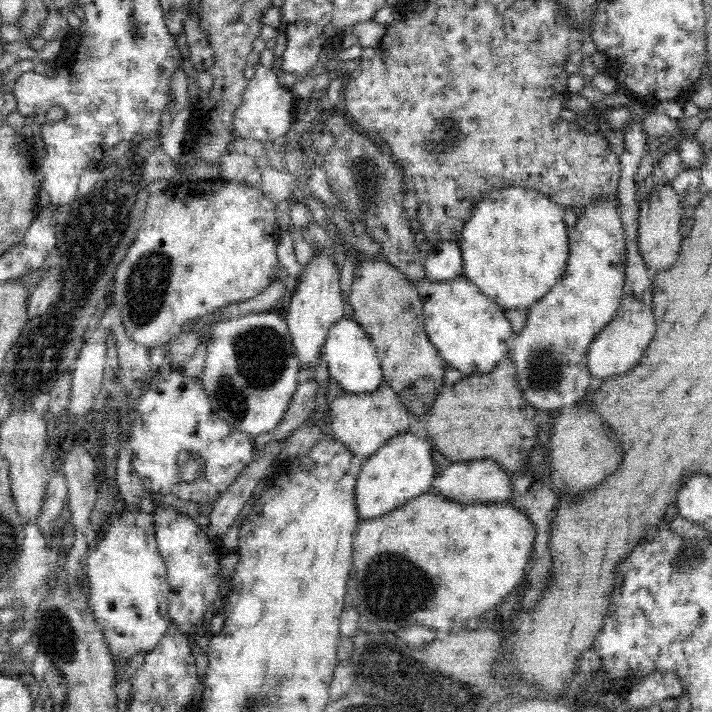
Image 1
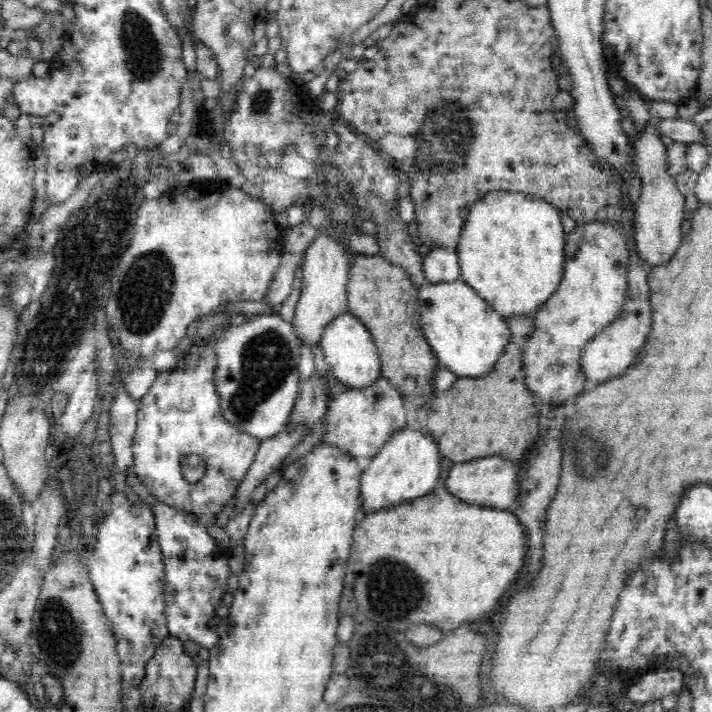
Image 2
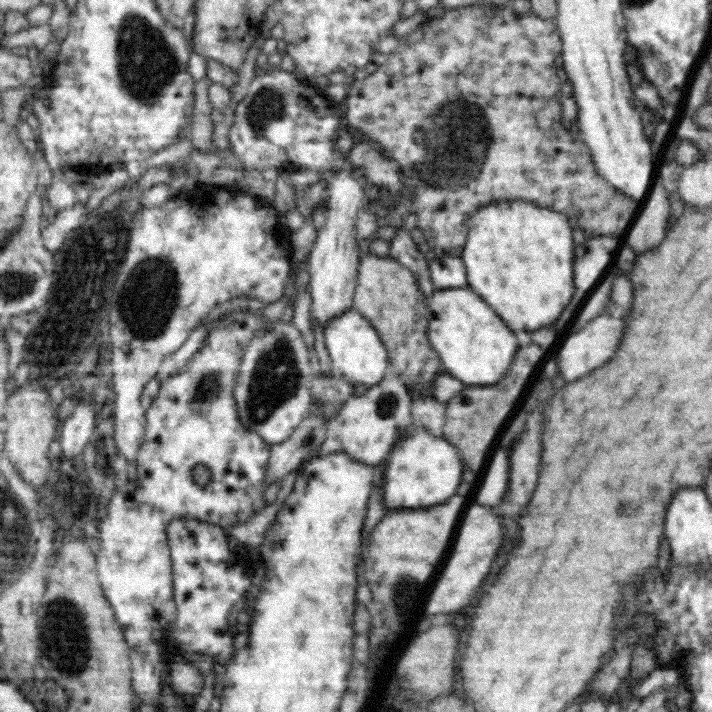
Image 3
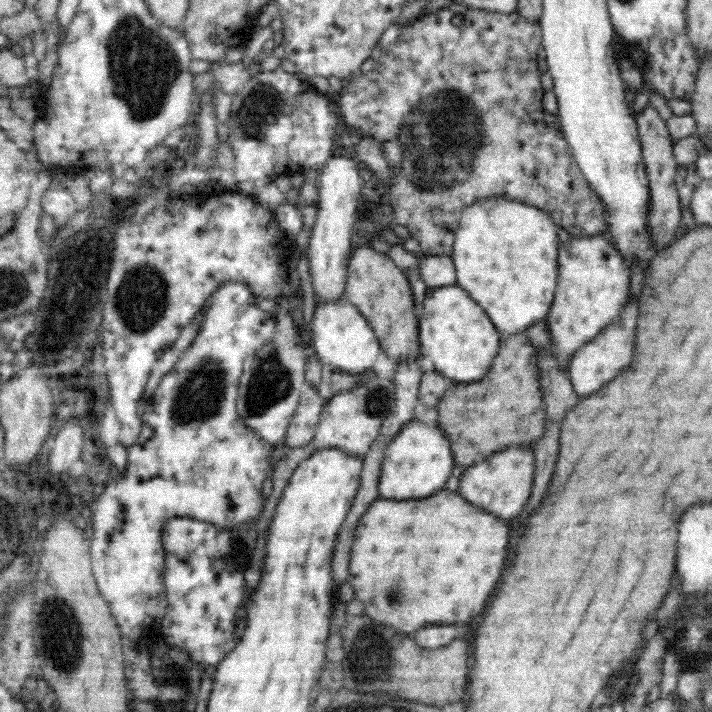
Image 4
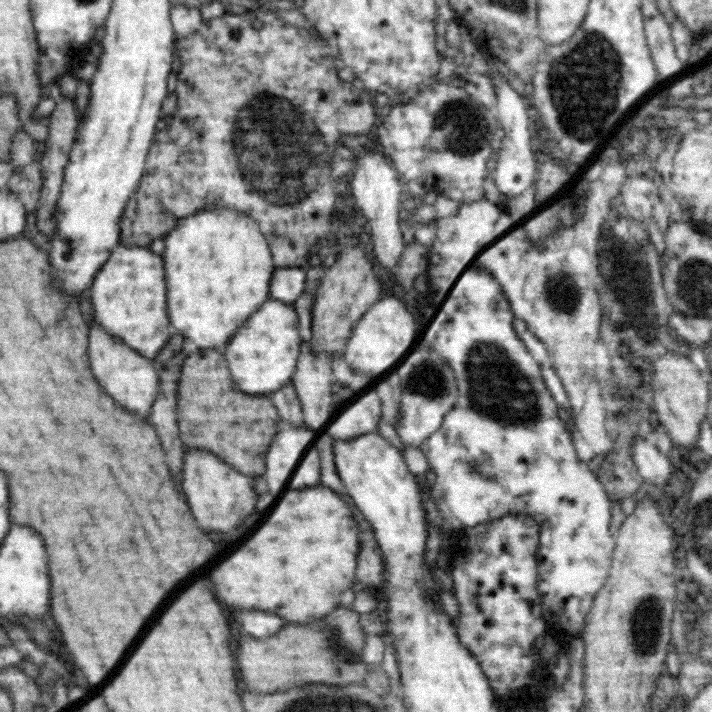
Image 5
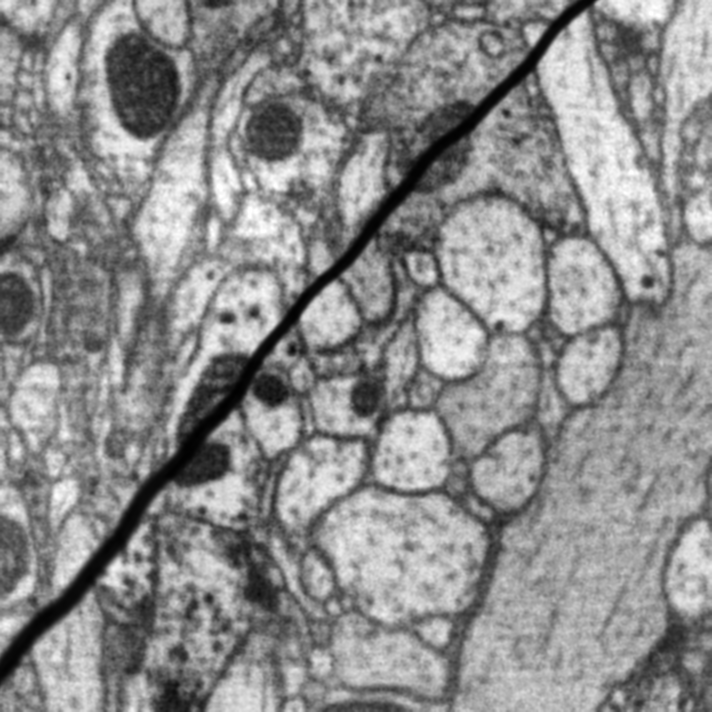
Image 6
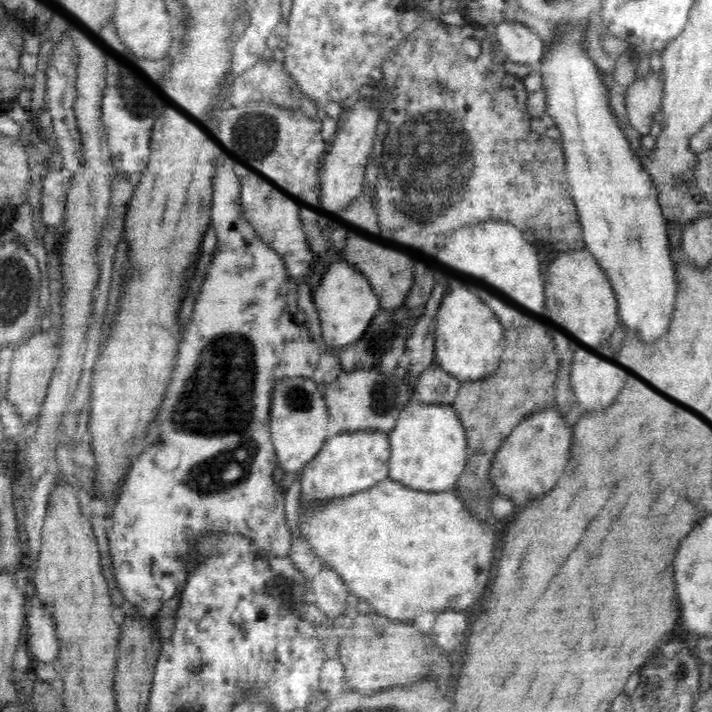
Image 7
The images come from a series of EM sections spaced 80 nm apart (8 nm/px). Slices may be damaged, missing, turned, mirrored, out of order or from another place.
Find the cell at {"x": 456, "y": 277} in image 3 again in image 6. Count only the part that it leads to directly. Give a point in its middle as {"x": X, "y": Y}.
{"x": 423, "y": 268}

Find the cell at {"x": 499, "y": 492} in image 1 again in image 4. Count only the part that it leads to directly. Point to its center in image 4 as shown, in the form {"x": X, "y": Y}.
{"x": 501, "y": 486}

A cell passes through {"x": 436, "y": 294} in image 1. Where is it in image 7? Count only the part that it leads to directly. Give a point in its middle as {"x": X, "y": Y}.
{"x": 469, "y": 343}

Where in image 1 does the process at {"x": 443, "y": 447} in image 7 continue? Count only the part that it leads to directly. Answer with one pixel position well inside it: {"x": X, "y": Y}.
{"x": 404, "y": 469}

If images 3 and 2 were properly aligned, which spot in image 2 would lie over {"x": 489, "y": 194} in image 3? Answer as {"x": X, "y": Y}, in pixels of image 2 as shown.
{"x": 478, "y": 189}

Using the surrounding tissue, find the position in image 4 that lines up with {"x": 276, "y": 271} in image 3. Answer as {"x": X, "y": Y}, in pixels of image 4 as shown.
{"x": 269, "y": 268}

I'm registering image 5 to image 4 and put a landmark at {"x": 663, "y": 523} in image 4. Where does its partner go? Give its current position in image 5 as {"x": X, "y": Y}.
{"x": 62, "y": 537}

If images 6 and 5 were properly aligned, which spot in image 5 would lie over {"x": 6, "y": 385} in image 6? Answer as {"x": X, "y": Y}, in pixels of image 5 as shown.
{"x": 709, "y": 370}

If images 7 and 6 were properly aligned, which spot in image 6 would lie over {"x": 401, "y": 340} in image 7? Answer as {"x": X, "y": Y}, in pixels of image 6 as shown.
{"x": 382, "y": 344}

